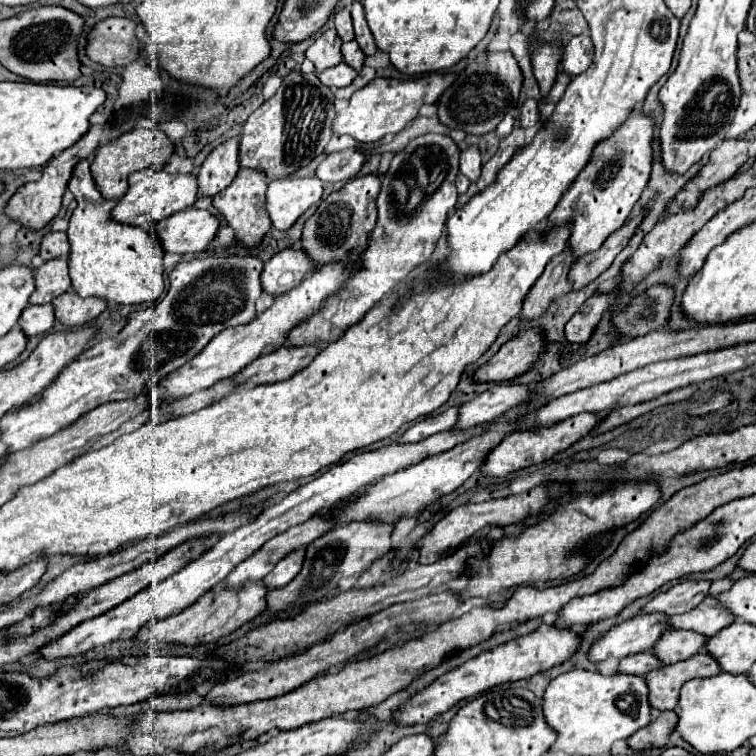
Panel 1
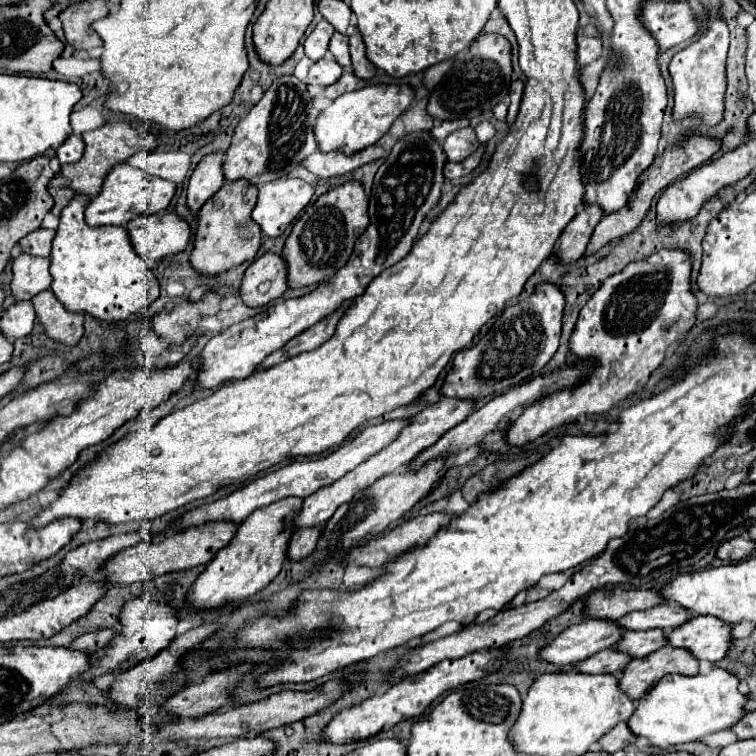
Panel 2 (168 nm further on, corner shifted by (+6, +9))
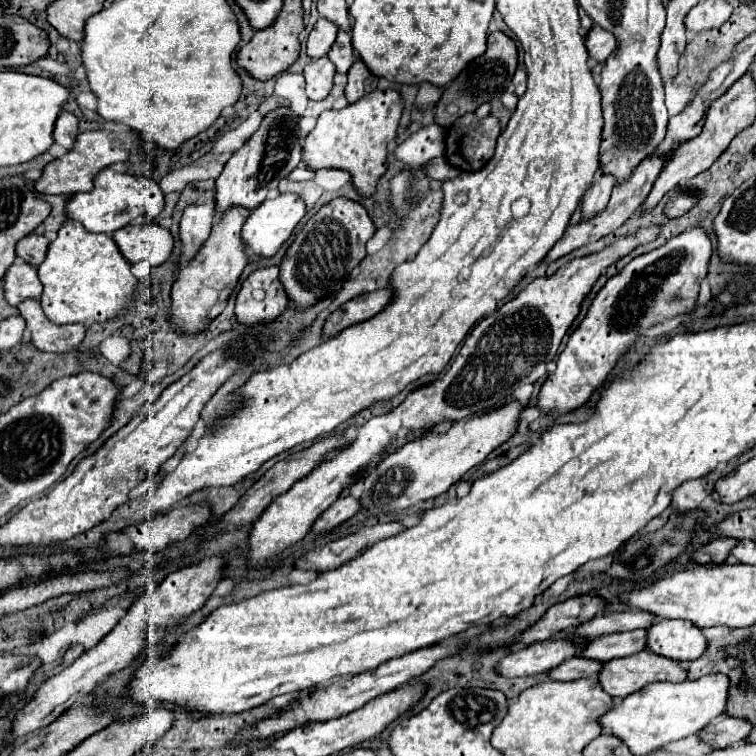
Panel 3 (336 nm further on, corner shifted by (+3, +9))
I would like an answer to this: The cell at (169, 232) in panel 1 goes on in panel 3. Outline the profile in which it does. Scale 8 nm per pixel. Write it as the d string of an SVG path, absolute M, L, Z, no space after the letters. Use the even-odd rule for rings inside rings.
M143 222L135 226L125 226L113 232L113 238L121 250L121 254L131 262L149 260L152 267L157 267L173 252L175 240L169 228L163 228L155 222Z

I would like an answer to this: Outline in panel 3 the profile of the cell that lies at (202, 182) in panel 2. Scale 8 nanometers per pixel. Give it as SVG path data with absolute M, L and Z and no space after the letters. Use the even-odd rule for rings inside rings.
M205 200L203 204L189 204L183 212L183 218L181 218L181 228L179 228L179 234L181 234L181 242L183 242L183 248L181 248L181 262L187 262L191 260L197 250L203 246L203 242L209 238L209 230L213 226L213 220L215 220L215 200Z

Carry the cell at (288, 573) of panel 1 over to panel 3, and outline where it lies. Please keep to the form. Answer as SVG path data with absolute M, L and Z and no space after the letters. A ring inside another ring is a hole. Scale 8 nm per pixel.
M347 496L347 498L339 498L333 506L329 506L319 518L317 522L311 526L311 532L315 536L331 532L333 528L337 528L339 524L343 524L345 520L349 520L355 512L359 510L359 500L355 496Z

